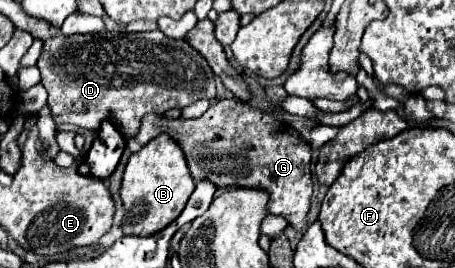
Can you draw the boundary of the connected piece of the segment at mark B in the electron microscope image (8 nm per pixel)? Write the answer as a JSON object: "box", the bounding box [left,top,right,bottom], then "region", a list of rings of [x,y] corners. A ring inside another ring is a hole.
{"box":[120,133,194,235],"region":[[[160,133],[160,137],[152,139],[128,159],[120,189],[120,197],[126,207],[126,215],[122,219],[124,235],[150,235],[164,229],[182,213],[192,191],[194,179],[188,173],[182,145],[178,145],[178,141],[174,141],[166,133]]]}

